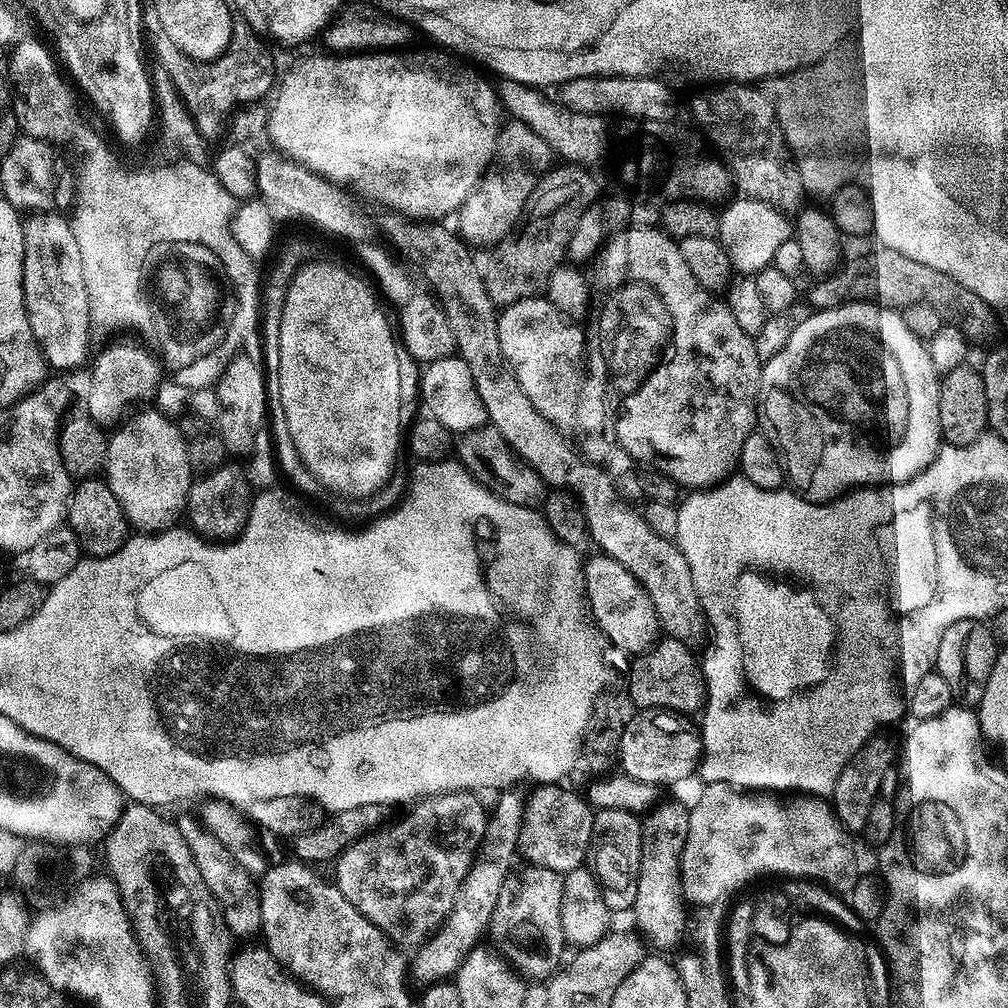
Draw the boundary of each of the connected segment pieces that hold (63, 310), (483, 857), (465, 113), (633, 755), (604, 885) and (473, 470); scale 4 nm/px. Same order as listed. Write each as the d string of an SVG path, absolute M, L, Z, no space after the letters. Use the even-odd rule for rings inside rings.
M36 210L29 216L32 217L23 221L24 305L32 331L53 369L80 368L89 363L88 343L92 340L94 325L78 238L69 217L59 216L56 210Z
M504 790L499 793L500 796L496 800L496 809L491 809L488 817L488 825L484 831L484 837L480 843L480 848L476 851L476 856L472 860L470 870L466 874L466 878L462 882L462 886L456 895L454 906L450 910L450 914L444 920L444 924L440 927L428 940L420 945L416 956L410 960L410 976L413 981L421 980L424 986L438 984L447 981L449 978L455 977L459 971L465 958L472 953L473 948L481 943L480 939L485 939L488 931L488 924L492 921L494 914L494 906L498 906L498 893L502 890L502 882L506 882L509 872L513 871L514 865L518 860L518 849L520 846L520 825L524 820L524 802L525 797L519 796L519 791Z
M377 50L363 54L327 54L316 56L305 64L300 64L284 80L280 93L276 96L276 105L272 104L269 114L269 137L275 151L283 154L295 164L308 169L323 180L339 184L351 190L365 201L373 200L381 204L384 210L398 216L407 216L409 220L421 222L440 222L451 214L459 213L481 176L488 170L492 157L496 154L496 143L502 127L502 109L497 89L492 88L476 72L447 60L444 56L435 56L432 52L408 52L409 50Z
M641 708L633 711L628 725L622 730L619 767L623 775L638 778L657 786L676 784L700 767L704 747L700 741L699 727L691 724L687 715L672 712L669 708Z
M599 809L592 817L592 835L595 837L590 849L590 867L600 883L602 898L609 913L627 913L638 894L638 866L642 858L641 817L626 810Z
M485 426L463 433L458 440L458 452L459 448L460 463L485 488L489 488L502 499L509 500L510 503L523 508L539 509L543 505L546 497L546 485L543 478L512 451L506 438L502 434L498 434L496 428Z

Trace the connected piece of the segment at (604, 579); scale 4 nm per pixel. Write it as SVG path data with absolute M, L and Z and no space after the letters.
M595 554L583 561L584 591L590 615L599 631L618 648L631 654L639 654L651 648L661 639L660 619L650 602L650 594L640 585L639 578L630 574L614 558Z

